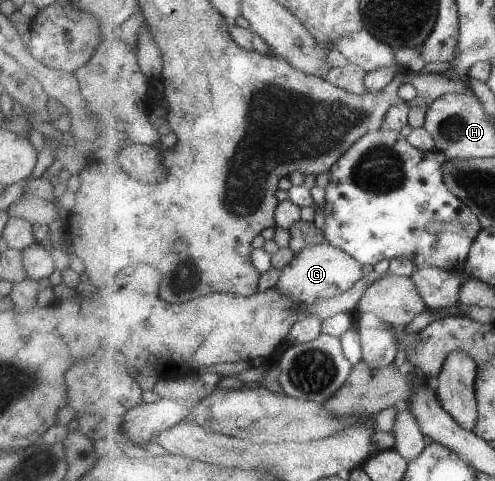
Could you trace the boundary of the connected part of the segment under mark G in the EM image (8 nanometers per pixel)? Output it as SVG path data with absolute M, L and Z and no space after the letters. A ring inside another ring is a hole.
M325 241L305 247L281 272L275 289L305 304L313 304L317 300L334 298L351 289L363 277L363 264L349 252Z

